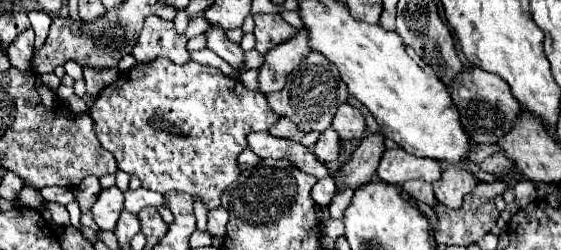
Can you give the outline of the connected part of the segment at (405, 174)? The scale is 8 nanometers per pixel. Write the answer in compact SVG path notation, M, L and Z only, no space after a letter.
M388 149L382 155L380 167L376 171L378 179L392 185L402 185L410 179L422 179L428 183L434 183L440 179L442 165L434 159L422 159L414 157L402 149Z

